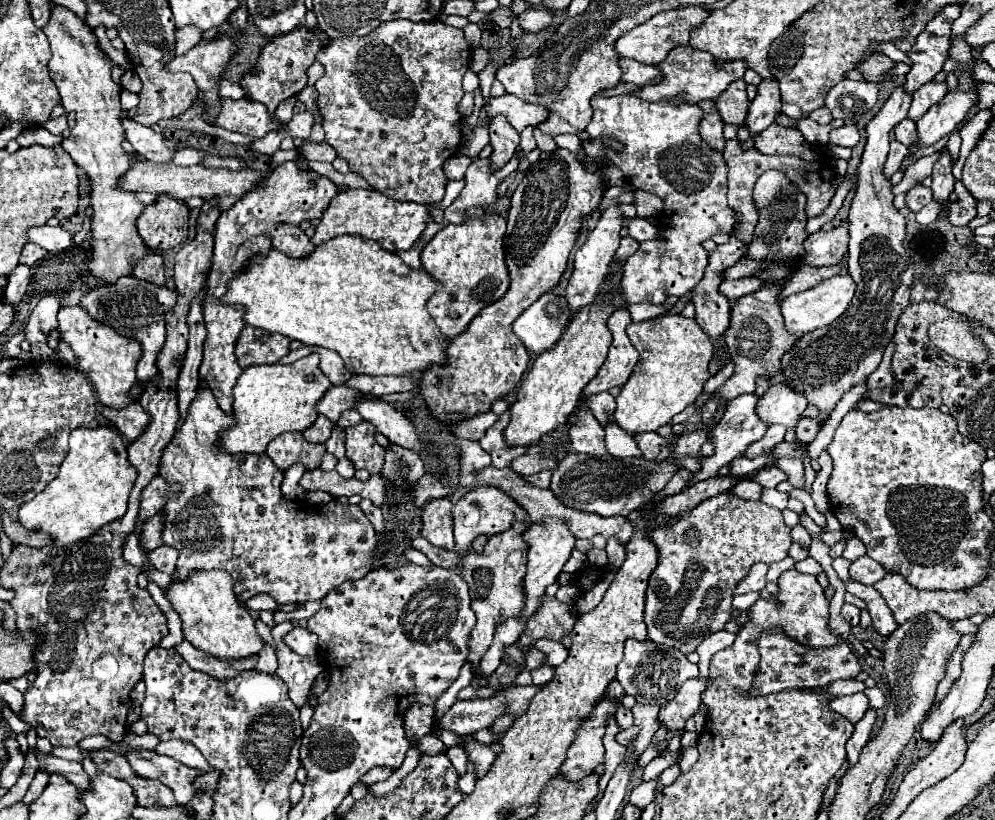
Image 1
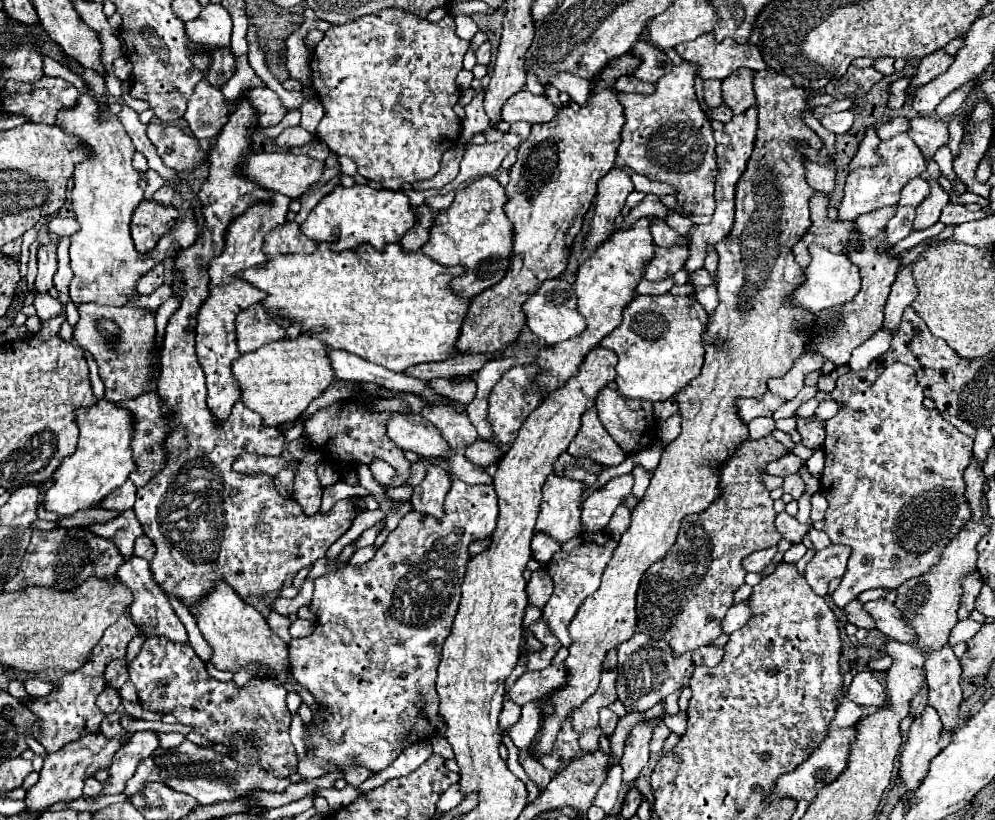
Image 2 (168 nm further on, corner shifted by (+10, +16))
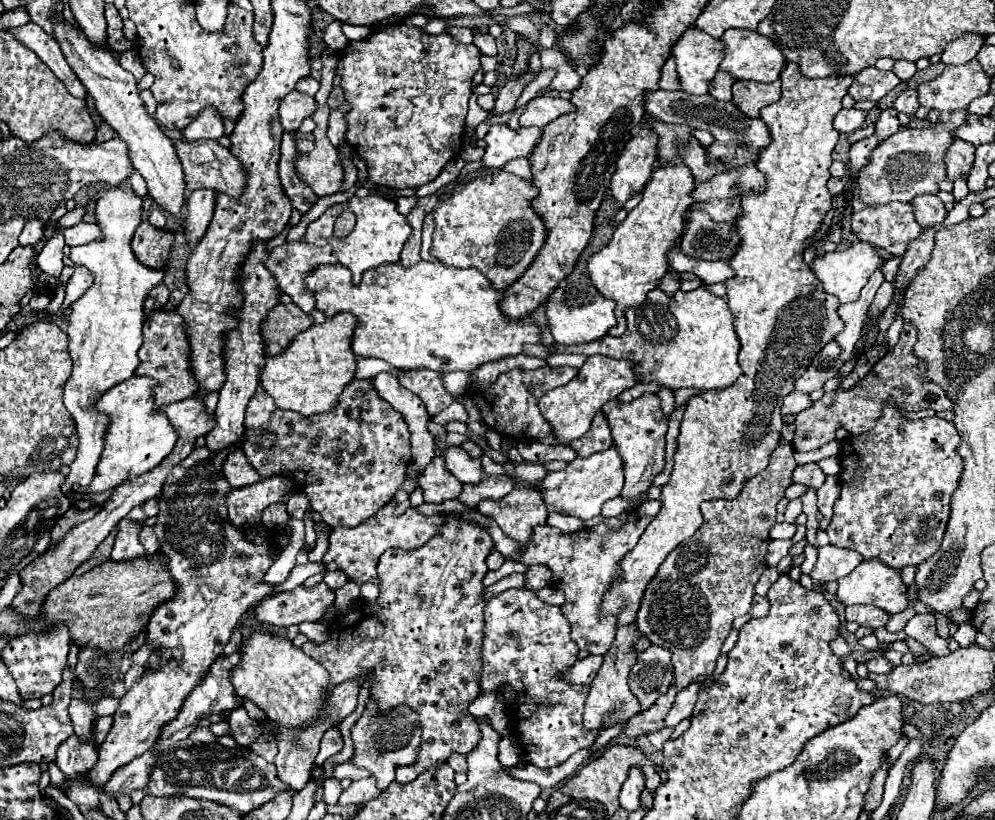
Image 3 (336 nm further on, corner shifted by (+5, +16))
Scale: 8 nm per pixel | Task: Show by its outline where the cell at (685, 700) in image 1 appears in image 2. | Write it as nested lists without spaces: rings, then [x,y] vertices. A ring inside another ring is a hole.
[[[666,714],[656,716],[652,720],[642,720],[632,728],[632,732],[624,744],[624,756],[620,760],[620,766],[624,768],[622,780],[626,784],[632,784],[640,776],[642,768],[648,764],[648,746],[652,740],[652,730],[664,720],[664,716]]]

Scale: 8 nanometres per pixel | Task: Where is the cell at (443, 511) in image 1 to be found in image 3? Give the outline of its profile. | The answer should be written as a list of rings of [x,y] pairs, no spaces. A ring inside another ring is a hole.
[[[435,456],[431,460],[431,464],[421,472],[419,484],[423,488],[425,502],[437,502],[437,504],[449,498],[457,498],[463,488],[459,480],[455,480],[455,476],[447,470],[443,456]]]

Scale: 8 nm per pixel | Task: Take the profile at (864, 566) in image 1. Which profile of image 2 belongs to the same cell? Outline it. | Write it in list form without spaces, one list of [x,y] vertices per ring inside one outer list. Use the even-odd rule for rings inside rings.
[[[830,544],[824,550],[818,550],[812,560],[806,564],[804,576],[818,596],[826,596],[828,584],[832,578],[842,578],[846,574],[846,564],[852,554],[852,548],[846,544]]]

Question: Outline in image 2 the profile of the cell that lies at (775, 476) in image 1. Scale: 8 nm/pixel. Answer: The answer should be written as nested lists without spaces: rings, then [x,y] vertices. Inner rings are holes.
[[[786,454],[786,456],[780,456],[772,462],[768,462],[766,472],[774,474],[774,476],[788,476],[788,474],[796,474],[800,466],[802,466],[802,460],[798,456]]]

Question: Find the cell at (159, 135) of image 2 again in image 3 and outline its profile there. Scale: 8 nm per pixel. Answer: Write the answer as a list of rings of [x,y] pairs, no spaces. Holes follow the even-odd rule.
[[[199,140],[195,144],[187,144],[187,142],[179,142],[177,144],[177,156],[183,164],[185,170],[185,182],[189,190],[195,188],[213,188],[217,192],[223,192],[227,196],[231,196],[233,200],[239,200],[239,196],[243,194],[245,186],[247,186],[247,172],[243,168],[243,164],[227,150],[223,148],[219,142],[209,142],[209,140]]]

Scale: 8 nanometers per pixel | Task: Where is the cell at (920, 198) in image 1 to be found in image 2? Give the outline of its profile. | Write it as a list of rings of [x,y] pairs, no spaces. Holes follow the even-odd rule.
[[[912,178],[900,192],[900,202],[898,204],[908,204],[908,206],[918,206],[928,192],[928,184],[924,178]]]

